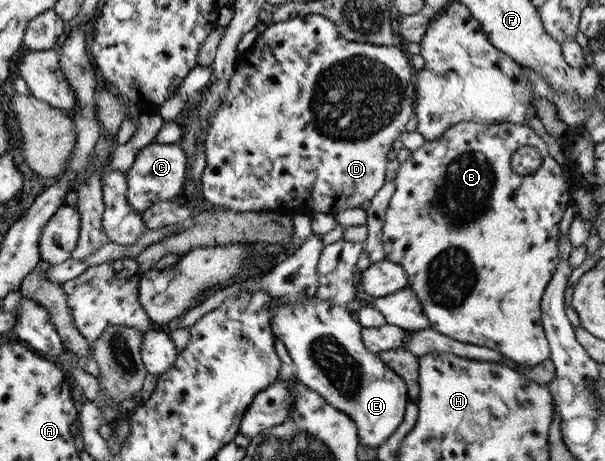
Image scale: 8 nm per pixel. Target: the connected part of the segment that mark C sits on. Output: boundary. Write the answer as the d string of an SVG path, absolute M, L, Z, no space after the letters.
M157 140L142 147L127 174L127 200L135 211L141 213L157 201L175 200L185 185L188 163L185 150L180 143L159 143Z

